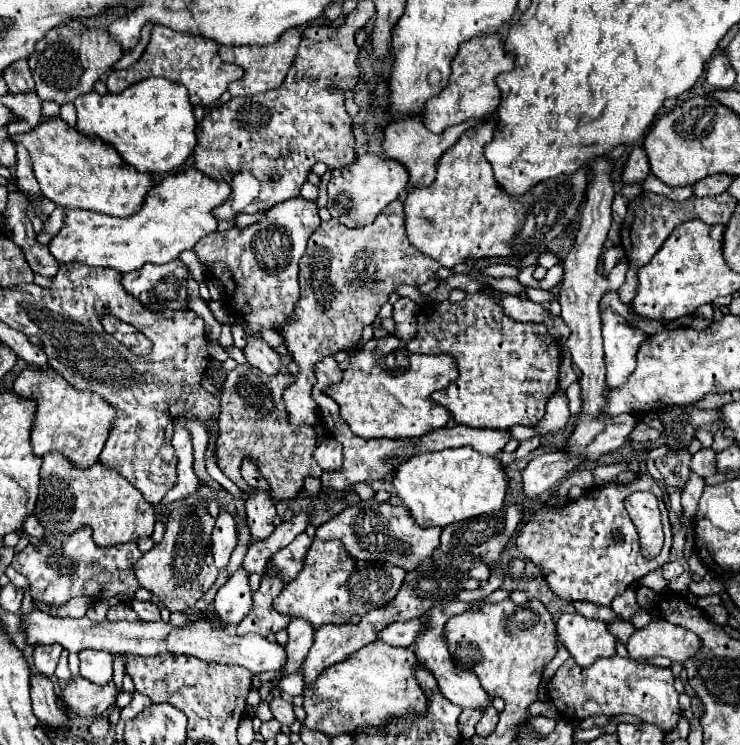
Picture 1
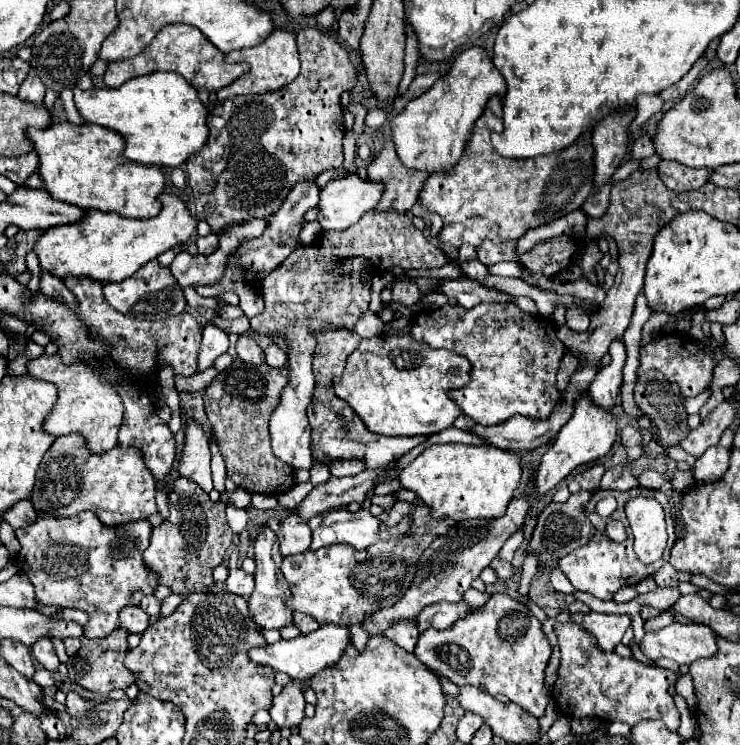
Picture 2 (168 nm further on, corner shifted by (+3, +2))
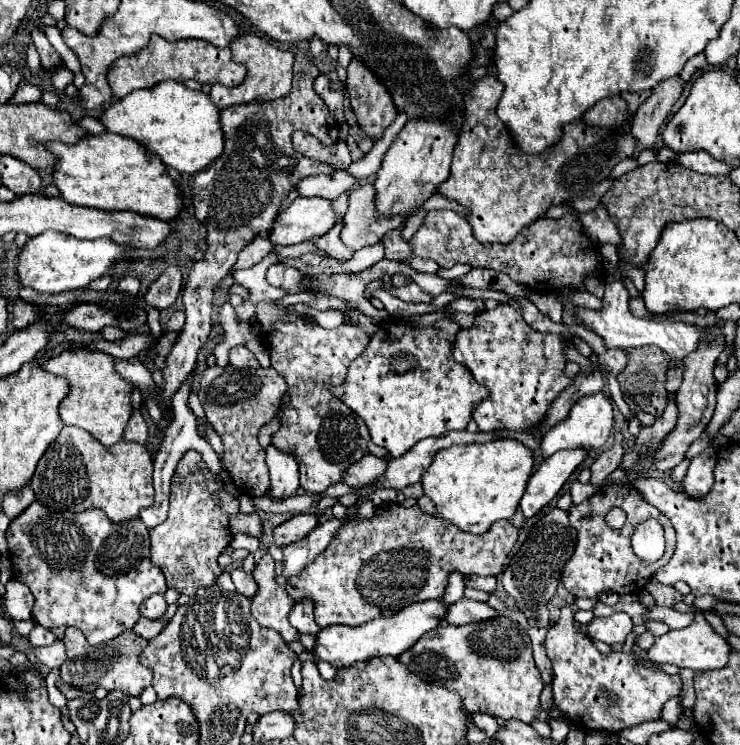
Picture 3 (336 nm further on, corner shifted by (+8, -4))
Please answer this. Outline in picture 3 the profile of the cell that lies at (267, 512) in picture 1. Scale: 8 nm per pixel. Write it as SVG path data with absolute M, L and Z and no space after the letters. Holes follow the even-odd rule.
M264 554L254 568L254 578L258 582L258 592L252 598L252 616L260 626L274 628L286 642L294 642L300 638L296 628L288 622L288 614L294 606L292 596L276 582L274 574L274 558Z

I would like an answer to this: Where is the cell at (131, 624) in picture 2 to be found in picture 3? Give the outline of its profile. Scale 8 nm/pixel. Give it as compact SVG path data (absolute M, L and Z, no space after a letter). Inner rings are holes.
M140 618L136 622L136 626L134 626L134 632L140 634L142 638L152 640L154 636L158 636L164 630L164 624L166 622L162 622L162 620L146 620L146 618Z

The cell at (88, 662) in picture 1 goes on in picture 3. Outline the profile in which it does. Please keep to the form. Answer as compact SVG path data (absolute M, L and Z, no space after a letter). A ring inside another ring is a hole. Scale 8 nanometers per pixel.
M36 624L34 630L28 634L28 640L30 640L32 646L48 646L48 644L52 644L52 642L58 640L58 638L56 638L56 634L54 634L52 630Z

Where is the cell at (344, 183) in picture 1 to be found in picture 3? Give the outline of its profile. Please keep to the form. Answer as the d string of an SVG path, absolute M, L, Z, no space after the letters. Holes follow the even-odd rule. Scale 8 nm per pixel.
M296 198L276 216L268 240L278 246L292 246L320 238L334 226L332 202L324 198Z

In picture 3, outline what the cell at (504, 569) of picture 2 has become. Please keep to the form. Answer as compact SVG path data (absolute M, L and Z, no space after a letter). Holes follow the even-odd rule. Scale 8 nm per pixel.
M382 504L372 518L342 524L326 552L316 556L316 562L308 564L300 574L288 578L284 588L296 602L302 598L314 600L316 624L320 628L332 624L358 626L380 616L392 616L408 604L440 598L444 594L444 584L448 584L448 572L460 572L462 576L498 576L504 570L504 560L516 540L518 530L512 528L508 520L498 520L484 536L474 536L448 524L444 518L424 514L418 506L404 508L400 504Z

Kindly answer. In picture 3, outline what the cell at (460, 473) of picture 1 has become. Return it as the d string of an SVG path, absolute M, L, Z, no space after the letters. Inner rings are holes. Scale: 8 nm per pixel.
M492 440L486 444L452 446L444 448L434 456L430 468L422 476L426 496L436 504L442 518L452 522L464 532L484 534L496 520L508 520L518 510L518 502L526 490L526 482L534 472L534 452L518 440Z

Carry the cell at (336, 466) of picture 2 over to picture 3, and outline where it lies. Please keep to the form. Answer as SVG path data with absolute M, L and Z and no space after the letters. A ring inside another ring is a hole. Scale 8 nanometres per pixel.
M366 454L362 460L352 464L344 472L344 482L348 486L360 488L364 484L370 484L372 480L378 480L384 474L384 468L388 468L388 458L378 458L374 454Z

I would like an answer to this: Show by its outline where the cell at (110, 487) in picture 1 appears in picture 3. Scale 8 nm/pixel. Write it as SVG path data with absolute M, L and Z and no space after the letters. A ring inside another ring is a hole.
M64 426L60 436L48 446L44 456L40 458L36 472L30 480L32 490L36 494L36 500L42 502L48 508L58 510L72 510L72 512L84 512L88 508L100 508L108 514L112 522L126 522L138 516L138 512L152 504L154 500L154 488L152 488L152 458L144 444L120 440L114 446L102 446L90 432L76 428L76 426Z

